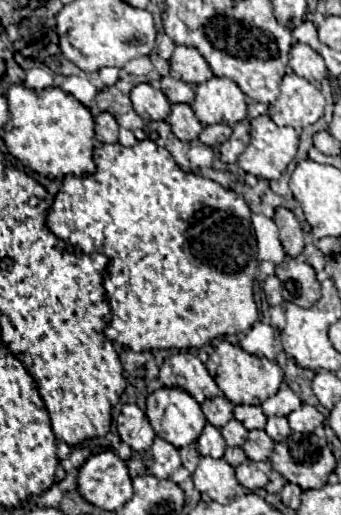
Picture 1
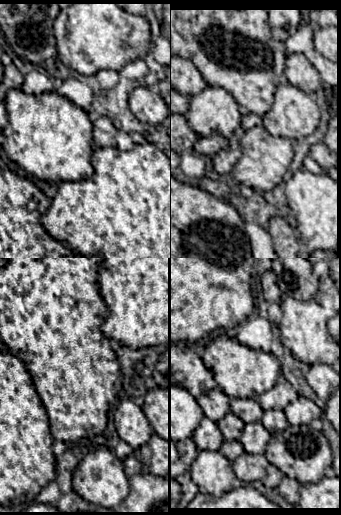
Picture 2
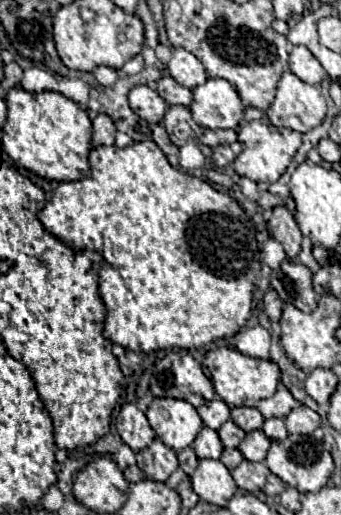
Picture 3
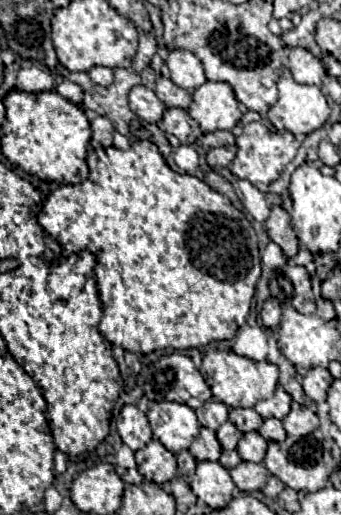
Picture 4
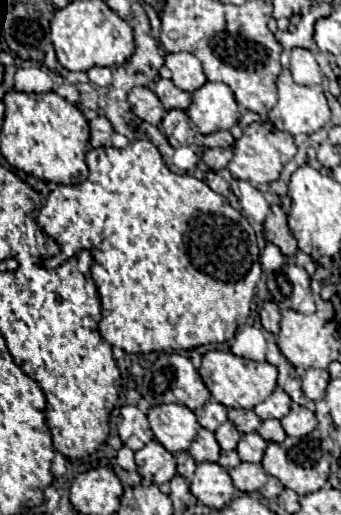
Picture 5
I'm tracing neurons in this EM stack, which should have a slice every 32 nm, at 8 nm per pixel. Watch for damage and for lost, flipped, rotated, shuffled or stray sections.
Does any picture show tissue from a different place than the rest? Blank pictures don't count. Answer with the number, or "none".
none

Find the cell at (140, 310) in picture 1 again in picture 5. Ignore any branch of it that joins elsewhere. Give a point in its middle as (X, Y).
(176, 268)

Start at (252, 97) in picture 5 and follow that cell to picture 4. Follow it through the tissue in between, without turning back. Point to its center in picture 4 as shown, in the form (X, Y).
(233, 41)

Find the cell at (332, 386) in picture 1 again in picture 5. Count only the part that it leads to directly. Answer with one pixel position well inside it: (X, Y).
(315, 384)

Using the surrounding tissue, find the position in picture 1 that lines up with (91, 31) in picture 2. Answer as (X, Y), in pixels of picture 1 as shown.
(92, 28)

